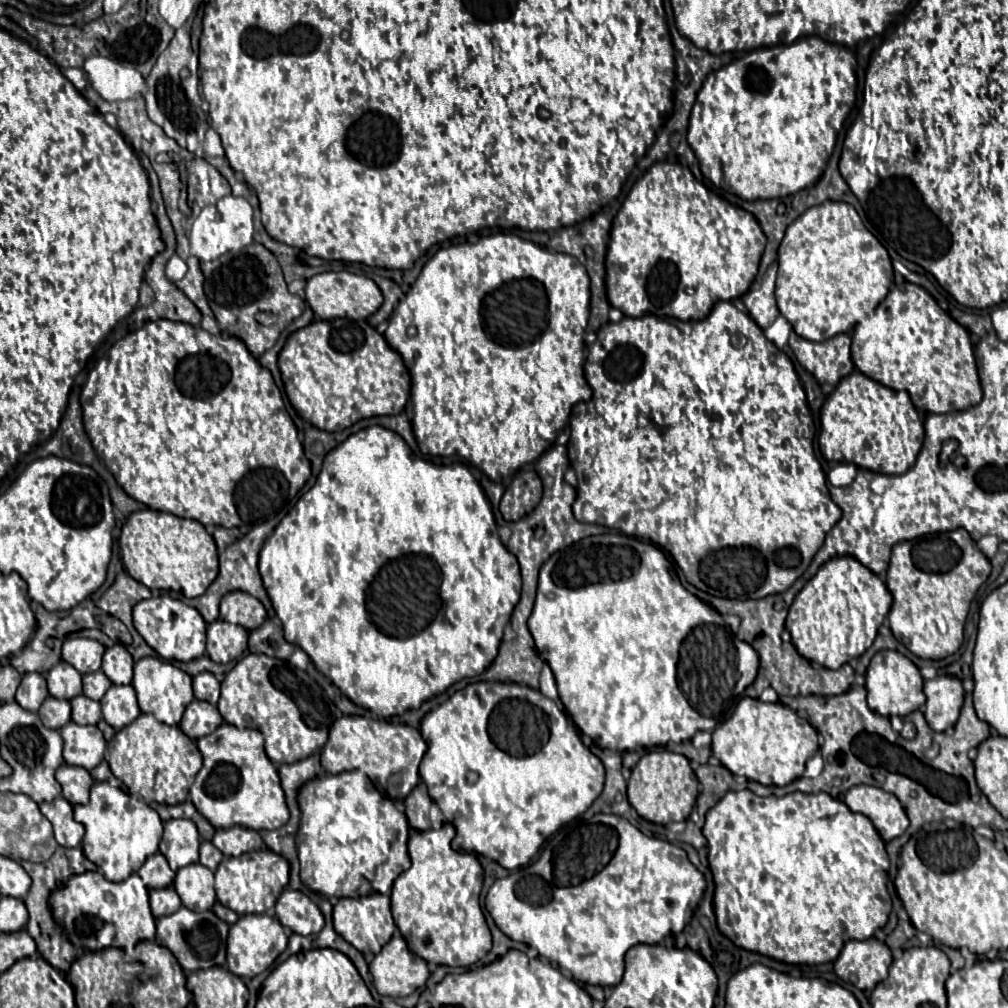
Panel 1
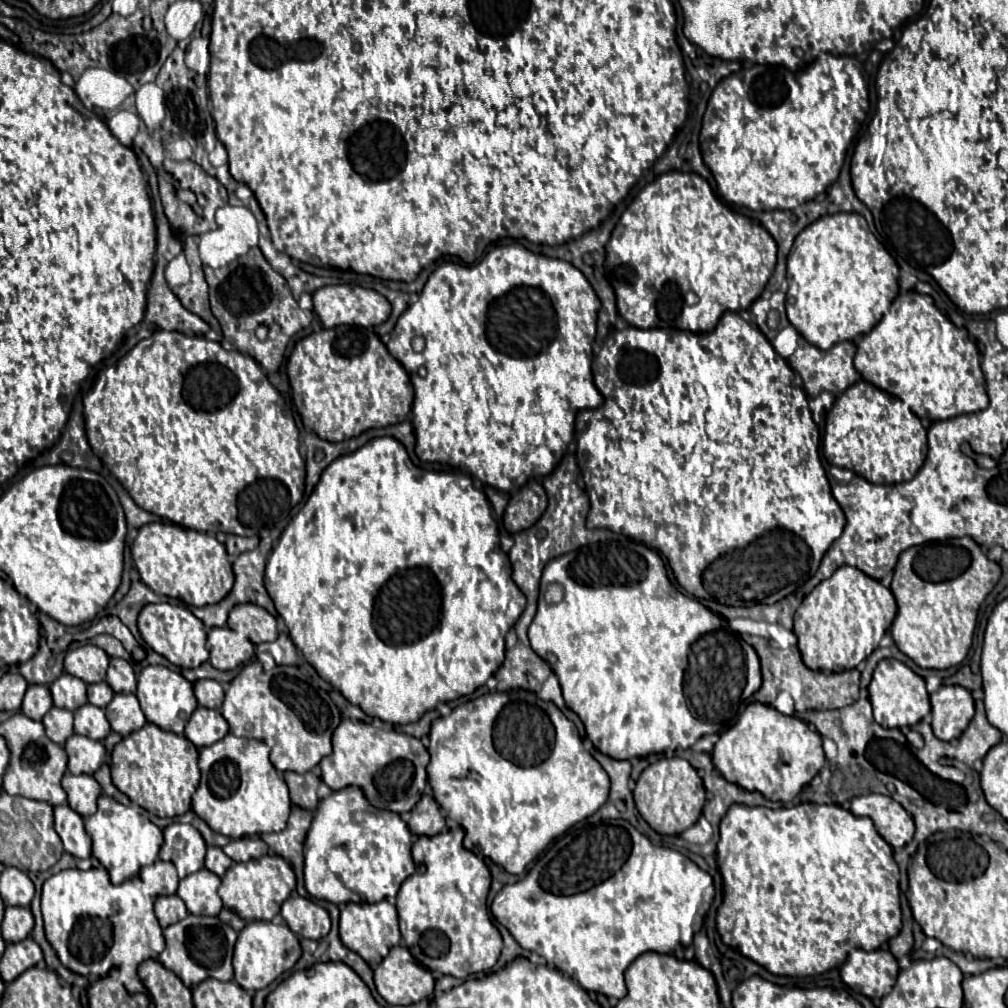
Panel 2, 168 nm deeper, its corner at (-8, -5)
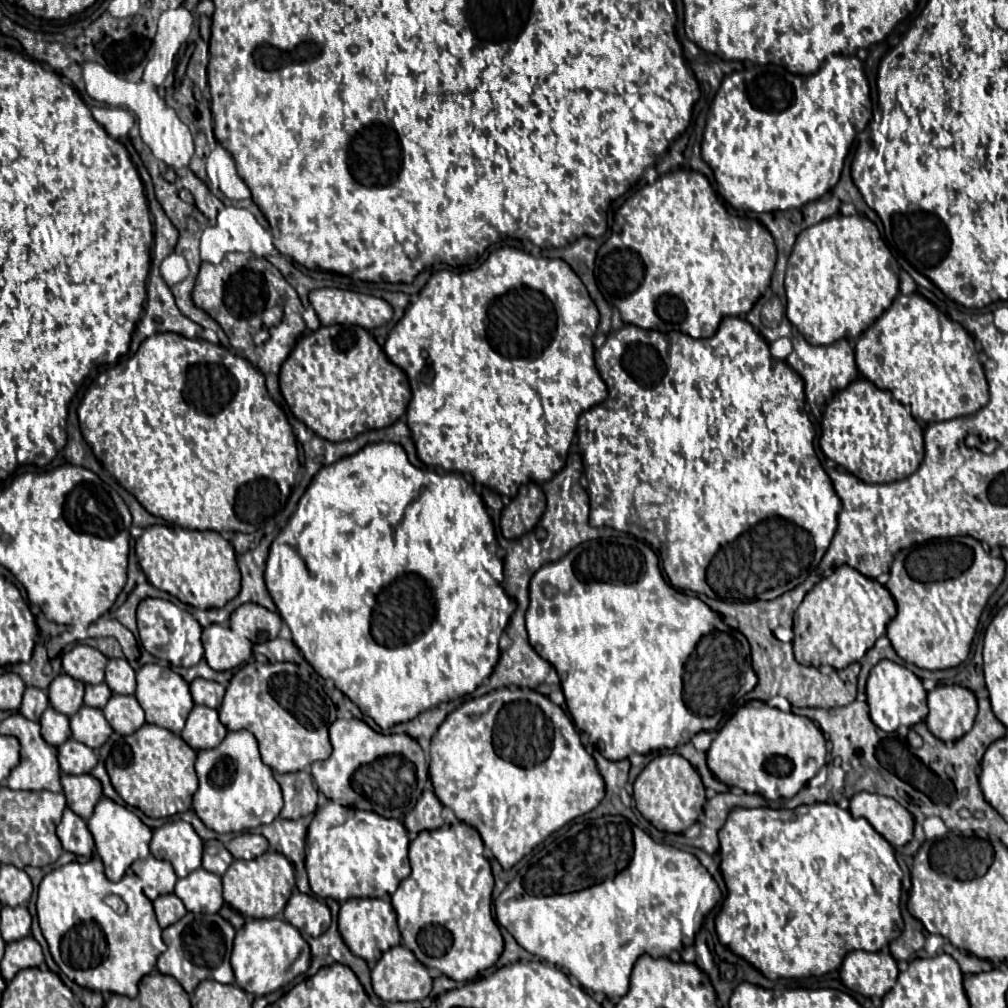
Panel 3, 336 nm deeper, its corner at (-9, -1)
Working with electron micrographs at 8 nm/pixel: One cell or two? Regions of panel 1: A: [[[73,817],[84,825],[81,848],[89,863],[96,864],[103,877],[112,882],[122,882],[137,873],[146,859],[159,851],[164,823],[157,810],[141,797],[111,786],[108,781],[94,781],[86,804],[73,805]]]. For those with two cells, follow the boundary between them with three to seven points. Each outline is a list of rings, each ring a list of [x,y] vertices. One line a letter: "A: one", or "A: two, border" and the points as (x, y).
A: one

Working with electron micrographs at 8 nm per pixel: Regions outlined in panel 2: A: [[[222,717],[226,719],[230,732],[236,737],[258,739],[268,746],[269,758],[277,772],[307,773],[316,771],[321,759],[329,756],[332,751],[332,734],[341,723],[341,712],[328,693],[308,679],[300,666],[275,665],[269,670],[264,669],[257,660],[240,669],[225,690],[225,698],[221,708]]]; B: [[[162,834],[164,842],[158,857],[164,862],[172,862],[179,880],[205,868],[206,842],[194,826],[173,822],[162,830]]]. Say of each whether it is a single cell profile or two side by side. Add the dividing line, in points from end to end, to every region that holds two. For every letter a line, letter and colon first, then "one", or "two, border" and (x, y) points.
A: one
B: one

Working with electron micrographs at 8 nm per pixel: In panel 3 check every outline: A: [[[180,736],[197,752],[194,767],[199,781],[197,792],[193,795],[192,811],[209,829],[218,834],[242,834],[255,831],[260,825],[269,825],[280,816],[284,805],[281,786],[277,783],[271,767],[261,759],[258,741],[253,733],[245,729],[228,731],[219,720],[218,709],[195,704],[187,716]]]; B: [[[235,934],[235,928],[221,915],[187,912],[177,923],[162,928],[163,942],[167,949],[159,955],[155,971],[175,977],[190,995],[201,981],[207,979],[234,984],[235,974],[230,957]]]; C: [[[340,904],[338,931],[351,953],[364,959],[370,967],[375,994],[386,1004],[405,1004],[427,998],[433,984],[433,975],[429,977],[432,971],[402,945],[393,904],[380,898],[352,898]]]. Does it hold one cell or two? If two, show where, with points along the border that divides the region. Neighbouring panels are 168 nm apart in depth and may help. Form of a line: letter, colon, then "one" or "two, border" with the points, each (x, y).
A: two, border (228, 731), (215, 746), (201, 748), (197, 752)
B: one
C: two, border (401, 944), (391, 946), (371, 969)

